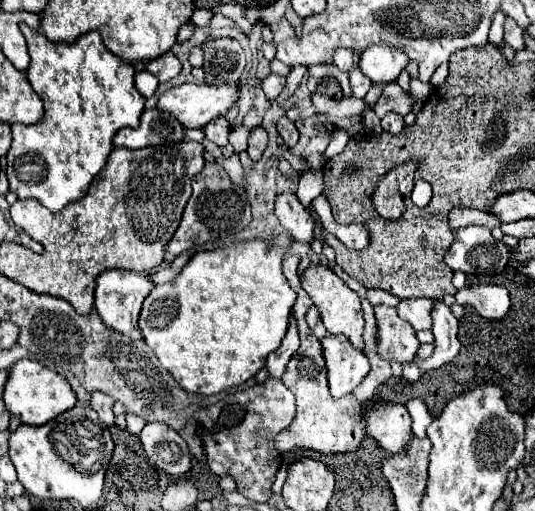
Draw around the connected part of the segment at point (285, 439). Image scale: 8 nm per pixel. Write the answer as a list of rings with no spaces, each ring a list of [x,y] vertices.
[[[290,255],[282,263],[282,271],[286,273],[286,279],[290,287],[298,293],[298,299],[294,303],[294,317],[298,321],[298,331],[300,331],[300,347],[288,361],[286,373],[282,375],[282,383],[296,395],[296,415],[292,423],[280,431],[274,437],[274,445],[280,453],[294,451],[294,449],[312,449],[324,455],[334,455],[334,453],[348,453],[356,451],[366,435],[364,421],[360,421],[360,401],[356,401],[354,395],[346,395],[344,399],[332,399],[328,391],[328,381],[326,381],[326,369],[324,369],[324,351],[320,341],[314,337],[310,327],[306,325],[306,311],[312,307],[312,299],[308,293],[300,287],[300,277],[296,275],[300,259],[296,255]]]

